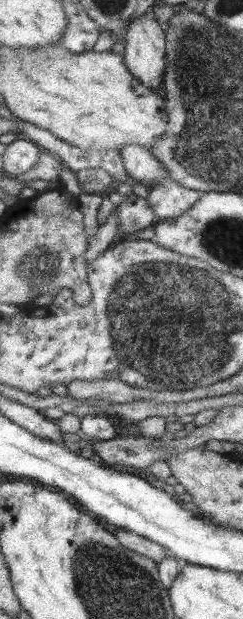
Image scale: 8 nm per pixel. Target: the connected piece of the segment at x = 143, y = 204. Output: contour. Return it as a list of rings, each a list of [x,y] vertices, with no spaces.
[[[133,193],[117,206],[116,211],[120,219],[120,235],[125,237],[131,237],[144,228],[154,227],[159,221],[147,198],[140,198]]]

